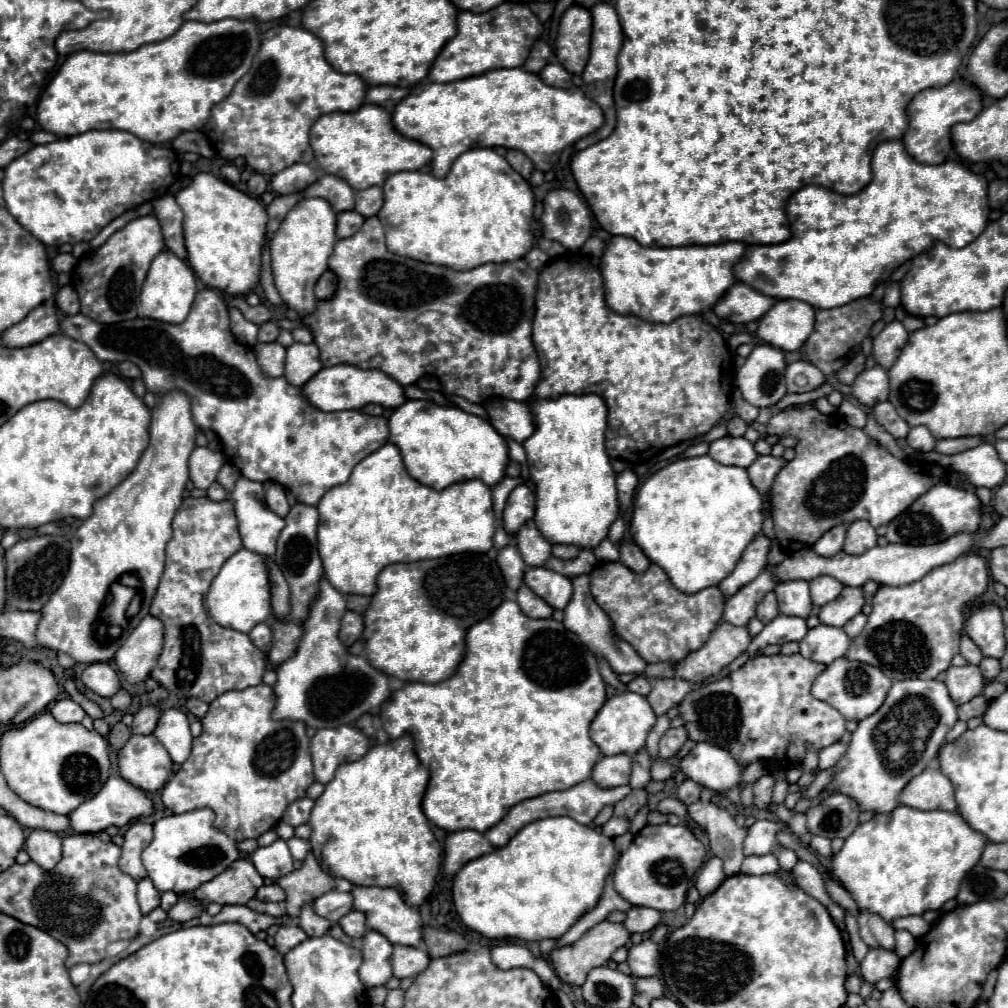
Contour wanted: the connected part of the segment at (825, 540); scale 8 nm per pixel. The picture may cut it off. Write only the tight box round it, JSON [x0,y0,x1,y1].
[812,524,846,558]

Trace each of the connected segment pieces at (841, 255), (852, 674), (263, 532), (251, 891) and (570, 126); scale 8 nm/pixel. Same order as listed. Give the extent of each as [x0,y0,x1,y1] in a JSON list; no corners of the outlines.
[[734,140,988,308],[812,656,892,722],[230,476,284,556],[190,858,262,906],[392,67,604,178]]

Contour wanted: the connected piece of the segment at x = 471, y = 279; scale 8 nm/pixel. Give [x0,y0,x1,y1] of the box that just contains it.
[302,216,540,404]

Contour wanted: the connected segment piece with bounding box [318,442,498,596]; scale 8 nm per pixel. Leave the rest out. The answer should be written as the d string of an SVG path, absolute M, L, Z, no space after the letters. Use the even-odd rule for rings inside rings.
M386 442L382 448L360 460L354 466L348 482L328 490L318 502L318 512L318 552L328 582L342 594L362 596L372 596L376 592L376 576L388 564L432 560L462 552L488 552L492 548L492 536L498 526L492 508L490 486L480 480L458 482L442 492L424 486L406 472L400 448L392 442Z

